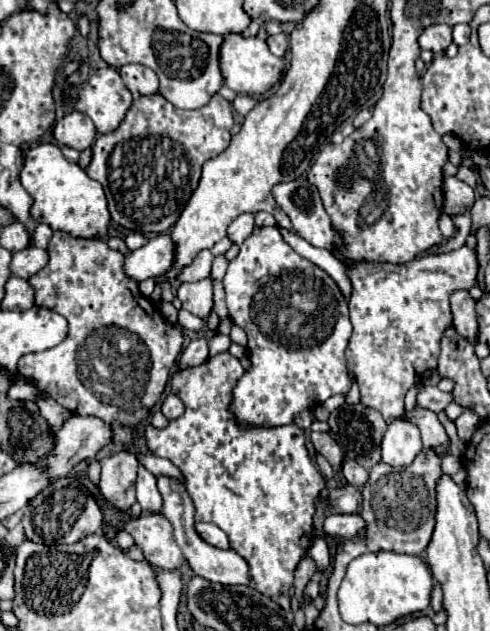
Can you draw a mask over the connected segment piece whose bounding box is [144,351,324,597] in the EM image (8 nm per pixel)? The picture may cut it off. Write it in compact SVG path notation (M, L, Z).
M228 351L206 359L196 367L176 367L170 377L170 391L182 399L186 411L182 417L168 423L166 429L146 427L148 449L164 459L170 459L184 475L188 495L196 507L196 521L216 523L230 539L230 547L242 555L252 571L252 583L260 593L278 597L288 593L294 581L294 571L300 559L312 545L312 515L314 501L324 489L324 477L316 469L306 447L306 435L298 425L278 429L244 429L228 413L230 389L242 377L240 361Z

